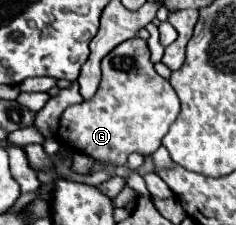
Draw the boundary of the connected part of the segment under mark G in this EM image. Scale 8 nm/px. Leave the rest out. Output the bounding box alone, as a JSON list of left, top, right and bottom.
[56,38,180,166]

